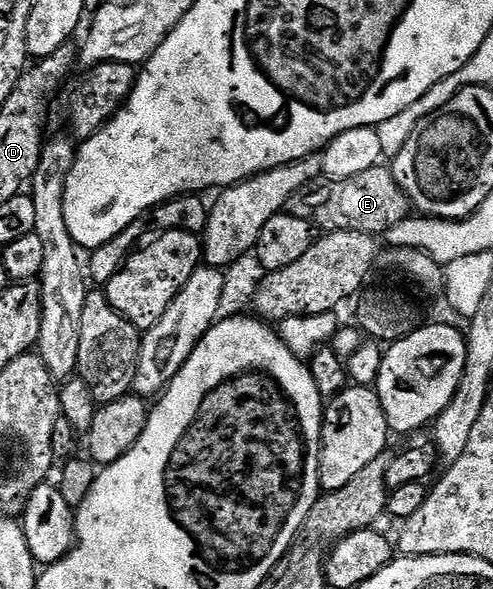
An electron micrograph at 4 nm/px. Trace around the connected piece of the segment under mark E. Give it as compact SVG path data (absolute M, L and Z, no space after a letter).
M379 164L351 178L316 178L304 184L286 201L286 210L300 220L308 220L319 231L351 230L375 236L385 236L396 224L411 217L410 198L396 184L396 176L389 165Z

